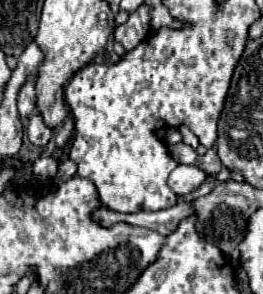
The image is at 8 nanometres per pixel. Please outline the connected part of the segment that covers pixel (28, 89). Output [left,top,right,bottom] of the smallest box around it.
[17,79,35,119]

